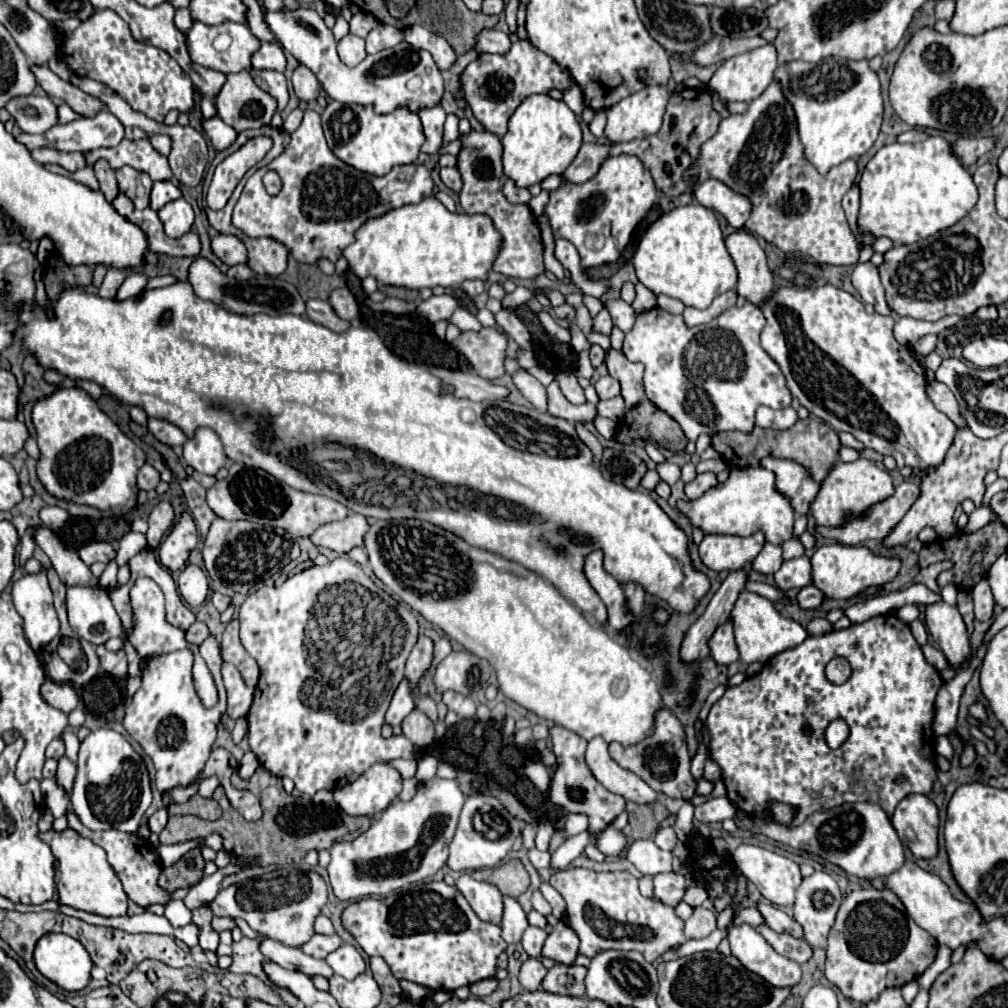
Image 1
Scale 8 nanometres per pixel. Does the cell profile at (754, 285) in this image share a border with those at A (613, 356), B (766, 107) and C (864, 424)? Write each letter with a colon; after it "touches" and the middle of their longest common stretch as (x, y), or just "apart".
A: apart
B: touches (750, 232)
C: touches (768, 298)

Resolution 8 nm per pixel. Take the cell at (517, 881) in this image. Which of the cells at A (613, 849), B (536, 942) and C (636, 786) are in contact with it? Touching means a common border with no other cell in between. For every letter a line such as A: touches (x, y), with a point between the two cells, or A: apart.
A: apart
B: apart
C: apart

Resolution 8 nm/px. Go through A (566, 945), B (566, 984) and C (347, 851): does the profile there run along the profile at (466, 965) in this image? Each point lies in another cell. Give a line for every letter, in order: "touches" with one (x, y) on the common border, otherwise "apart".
A: apart
B: apart
C: touches (372, 895)

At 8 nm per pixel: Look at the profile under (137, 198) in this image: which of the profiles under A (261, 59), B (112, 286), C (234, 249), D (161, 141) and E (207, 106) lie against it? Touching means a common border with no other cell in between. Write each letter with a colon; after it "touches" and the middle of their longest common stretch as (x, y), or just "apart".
A: apart
B: apart
C: apart
D: apart
E: apart

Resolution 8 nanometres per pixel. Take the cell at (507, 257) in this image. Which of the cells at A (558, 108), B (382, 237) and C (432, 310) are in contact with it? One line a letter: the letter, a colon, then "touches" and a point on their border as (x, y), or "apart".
A: touches (502, 158)
B: touches (495, 230)
C: apart

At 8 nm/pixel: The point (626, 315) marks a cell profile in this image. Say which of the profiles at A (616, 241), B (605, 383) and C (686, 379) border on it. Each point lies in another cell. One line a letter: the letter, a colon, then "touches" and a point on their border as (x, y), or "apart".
A: apart
B: apart
C: touches (632, 326)

